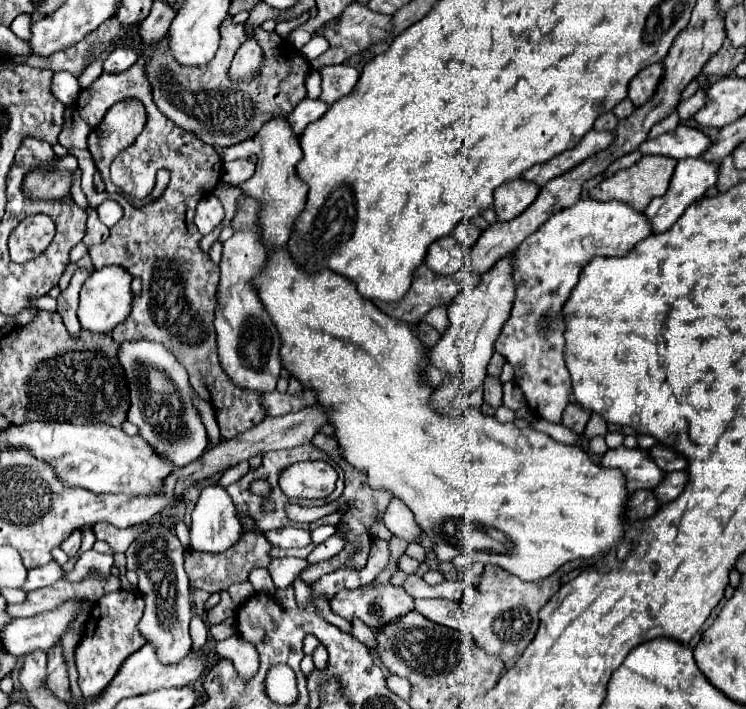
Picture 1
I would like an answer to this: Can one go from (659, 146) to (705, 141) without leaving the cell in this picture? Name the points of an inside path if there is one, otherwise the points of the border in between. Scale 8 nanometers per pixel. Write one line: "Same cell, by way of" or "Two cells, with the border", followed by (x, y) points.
Same cell, by way of (666, 147)

